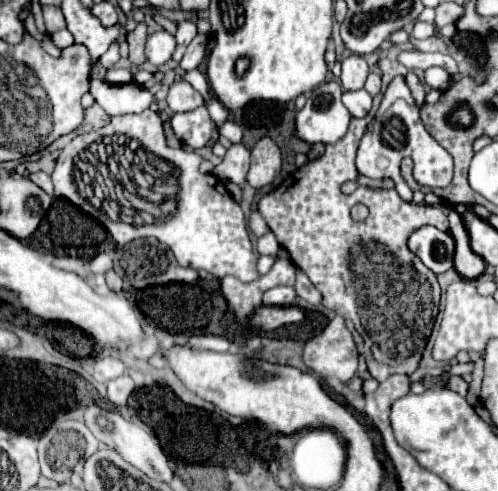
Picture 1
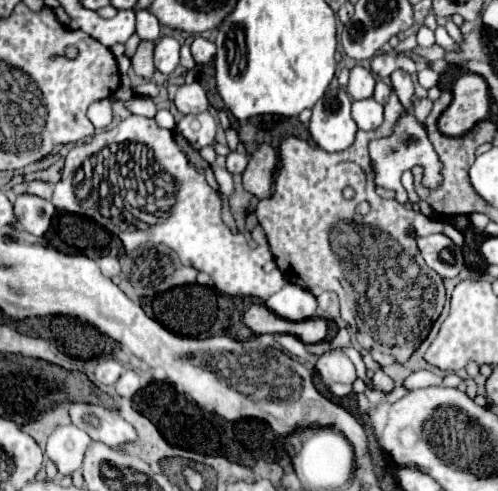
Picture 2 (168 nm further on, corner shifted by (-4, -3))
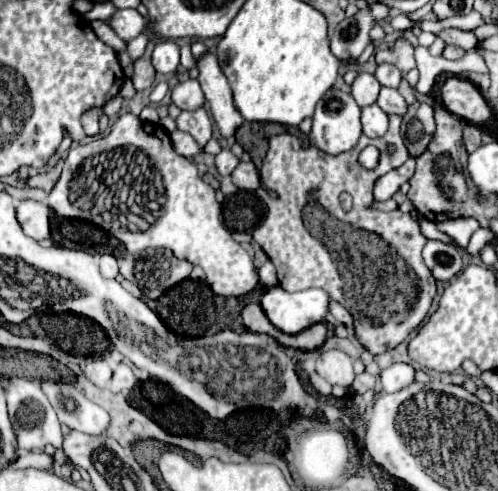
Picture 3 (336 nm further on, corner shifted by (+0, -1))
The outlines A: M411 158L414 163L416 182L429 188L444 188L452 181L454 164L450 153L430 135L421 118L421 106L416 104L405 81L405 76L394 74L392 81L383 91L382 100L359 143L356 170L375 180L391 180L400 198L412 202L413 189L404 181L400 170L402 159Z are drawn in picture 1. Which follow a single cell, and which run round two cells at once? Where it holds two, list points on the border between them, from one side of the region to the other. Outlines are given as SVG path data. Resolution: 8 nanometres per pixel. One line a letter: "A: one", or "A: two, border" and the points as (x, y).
A: one

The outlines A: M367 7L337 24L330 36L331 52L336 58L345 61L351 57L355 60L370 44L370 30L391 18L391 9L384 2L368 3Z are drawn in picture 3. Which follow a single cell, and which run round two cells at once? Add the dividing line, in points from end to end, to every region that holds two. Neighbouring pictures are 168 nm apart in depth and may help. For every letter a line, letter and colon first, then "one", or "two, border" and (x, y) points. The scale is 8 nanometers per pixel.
A: one

